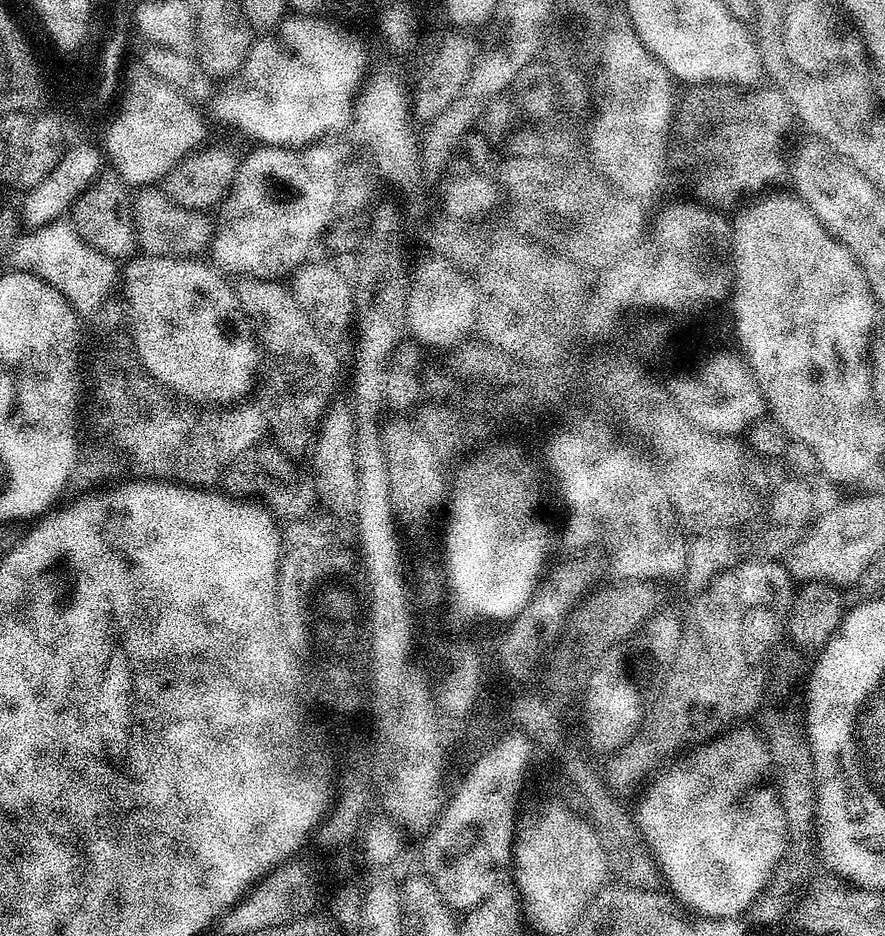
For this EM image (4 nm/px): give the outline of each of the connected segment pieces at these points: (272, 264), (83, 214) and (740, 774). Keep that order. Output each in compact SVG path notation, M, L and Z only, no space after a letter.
M317 142L306 148L256 146L248 157L245 155L241 159L238 174L234 174L234 186L219 209L216 236L210 249L211 263L221 273L232 278L280 282L291 277L311 257L308 255L312 247L315 244L317 247L318 241L338 216L340 182L345 175L344 152L332 143Z
M115 174L101 175L100 179L81 196L80 201L72 208L70 223L91 248L109 260L128 262L137 255L134 196L129 185Z
M755 727L732 729L723 738L701 747L693 756L696 757L681 772L661 775L647 789L648 797L640 804L640 816L638 812L638 827L660 866L667 887L672 887L673 894L689 908L689 913L710 920L736 920L764 893L777 864L785 856L788 849L785 812L775 789L764 790L763 784L771 775L771 764L768 748Z

